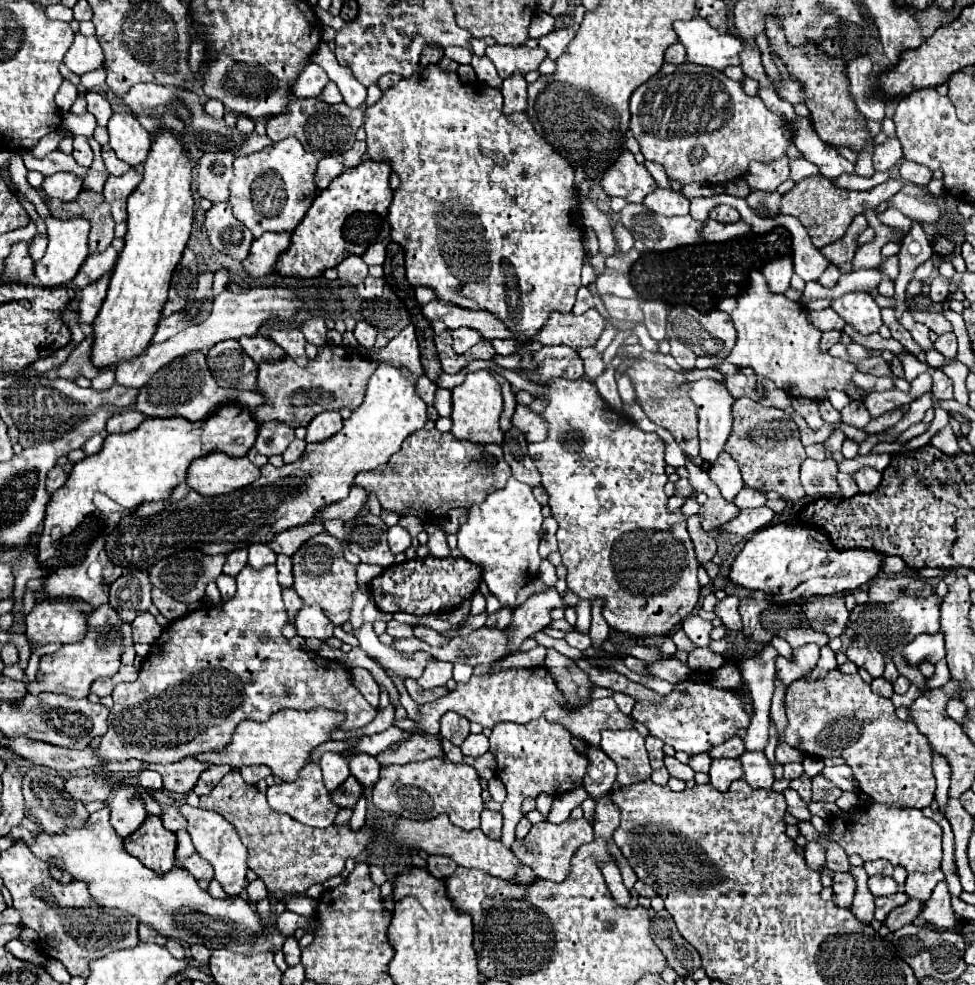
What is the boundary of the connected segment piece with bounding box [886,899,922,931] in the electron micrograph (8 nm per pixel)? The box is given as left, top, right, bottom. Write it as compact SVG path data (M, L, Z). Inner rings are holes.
M910 899L908 903L904 903L904 905L900 905L900 907L890 911L890 915L886 917L886 927L890 931L898 931L900 927L912 923L914 917L918 917L920 909L922 909L922 903L916 901L916 899Z

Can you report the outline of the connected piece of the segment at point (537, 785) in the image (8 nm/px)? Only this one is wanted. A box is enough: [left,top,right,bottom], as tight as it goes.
[490,717,588,847]

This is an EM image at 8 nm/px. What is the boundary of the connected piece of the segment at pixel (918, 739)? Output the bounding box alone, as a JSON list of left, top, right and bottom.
[782,669,936,809]

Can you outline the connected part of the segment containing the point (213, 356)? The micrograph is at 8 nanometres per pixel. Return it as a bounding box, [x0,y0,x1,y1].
[208,339,258,391]

